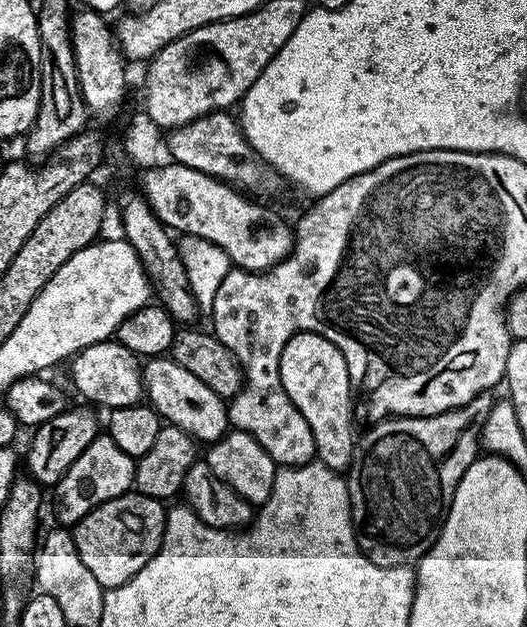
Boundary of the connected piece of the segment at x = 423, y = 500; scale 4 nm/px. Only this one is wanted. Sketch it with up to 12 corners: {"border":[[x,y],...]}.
{"border":[[494,398],[383,418],[346,471],[360,551],[412,566]]}

